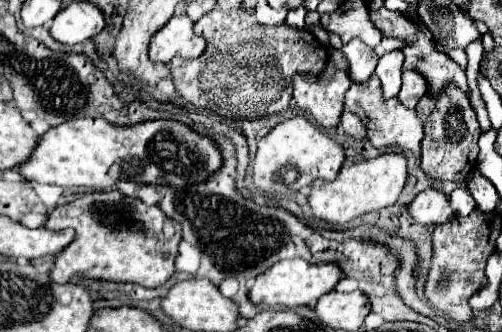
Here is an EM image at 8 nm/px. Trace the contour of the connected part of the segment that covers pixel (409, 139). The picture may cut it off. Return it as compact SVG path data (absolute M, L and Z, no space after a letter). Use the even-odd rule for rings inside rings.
M372 75L366 83L354 83L350 85L346 93L346 107L354 111L358 117L362 117L364 125L368 127L368 139L374 147L384 149L388 145L400 145L402 149L412 151L416 157L420 157L420 141L422 141L422 123L414 109L408 109L400 103L398 97L384 99L380 91L380 81L376 75Z

